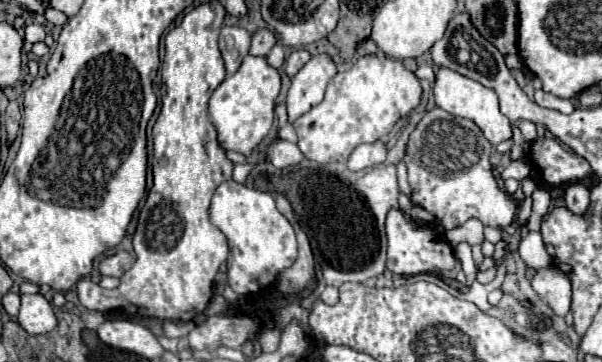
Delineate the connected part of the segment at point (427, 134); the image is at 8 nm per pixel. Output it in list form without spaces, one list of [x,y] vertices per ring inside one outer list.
[[[439,107],[427,111],[425,117],[415,127],[415,131],[409,135],[407,155],[405,155],[409,185],[413,191],[413,203],[427,209],[441,223],[441,227],[445,231],[455,229],[473,217],[479,219],[481,223],[485,223],[487,227],[495,227],[495,229],[505,227],[505,223],[513,221],[521,201],[517,201],[513,195],[509,195],[507,191],[503,191],[499,187],[499,183],[491,171],[489,155],[491,155],[491,143],[483,137],[481,129],[473,121],[453,117]]]

